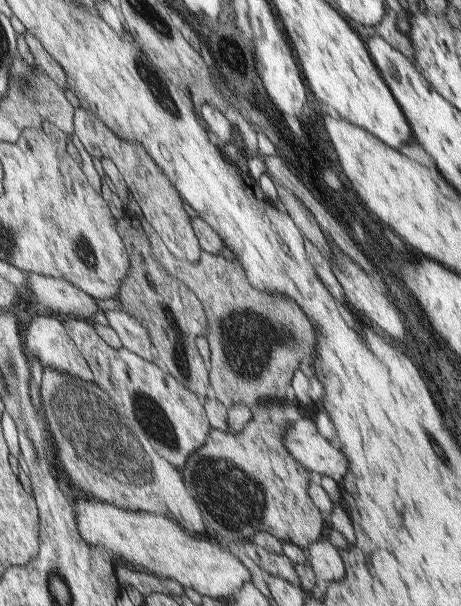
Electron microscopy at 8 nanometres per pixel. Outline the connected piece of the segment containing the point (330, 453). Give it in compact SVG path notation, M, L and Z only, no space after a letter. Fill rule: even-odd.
M305 413L296 423L291 423L285 439L287 450L309 472L329 476L337 483L345 477L349 467L347 457L319 434L315 421Z

